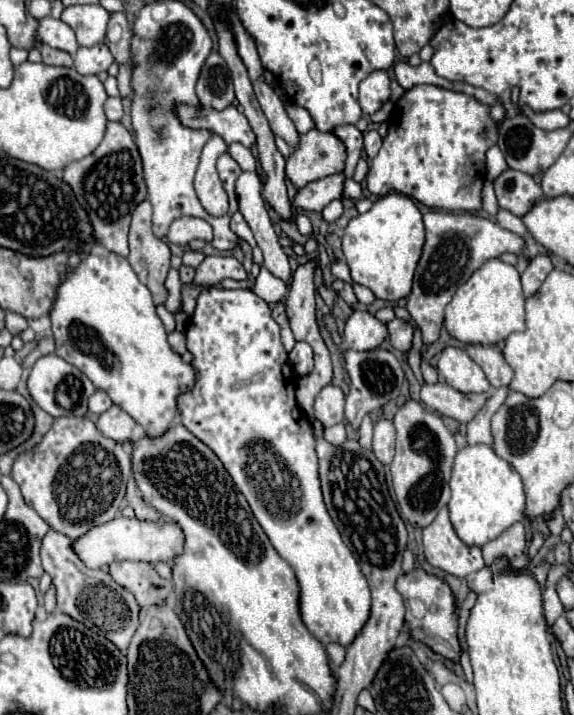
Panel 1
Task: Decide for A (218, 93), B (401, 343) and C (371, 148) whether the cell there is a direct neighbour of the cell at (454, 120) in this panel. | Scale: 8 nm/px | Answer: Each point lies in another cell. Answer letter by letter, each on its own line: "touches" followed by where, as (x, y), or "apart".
A: apart
B: apart
C: touches (379, 149)

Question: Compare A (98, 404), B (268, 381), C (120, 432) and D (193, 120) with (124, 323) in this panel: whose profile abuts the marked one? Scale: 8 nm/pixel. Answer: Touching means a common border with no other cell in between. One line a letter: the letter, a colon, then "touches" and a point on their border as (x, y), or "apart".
A: touches (107, 394)
B: touches (187, 391)
C: touches (126, 413)
D: apart

